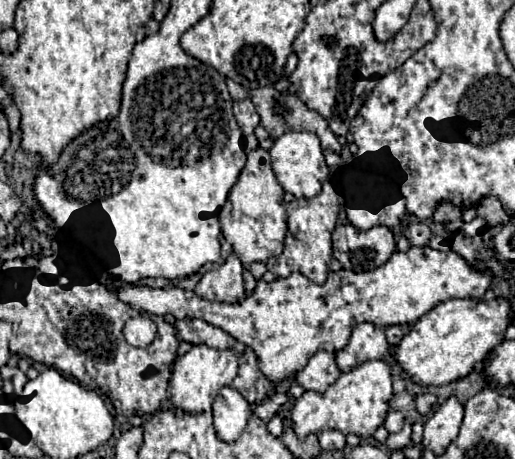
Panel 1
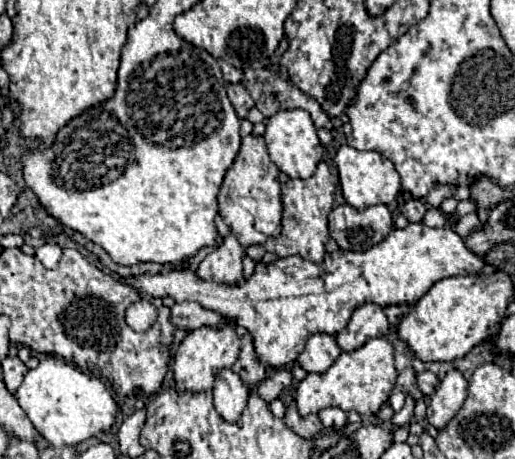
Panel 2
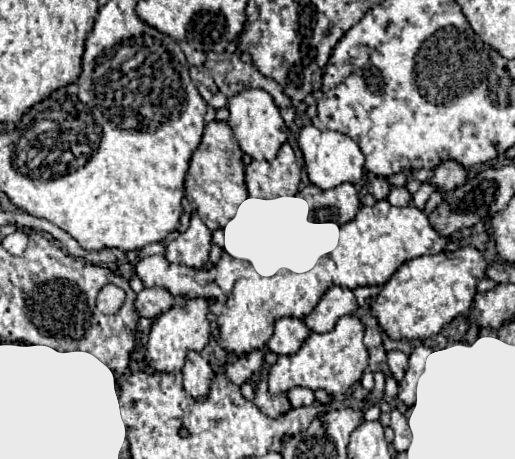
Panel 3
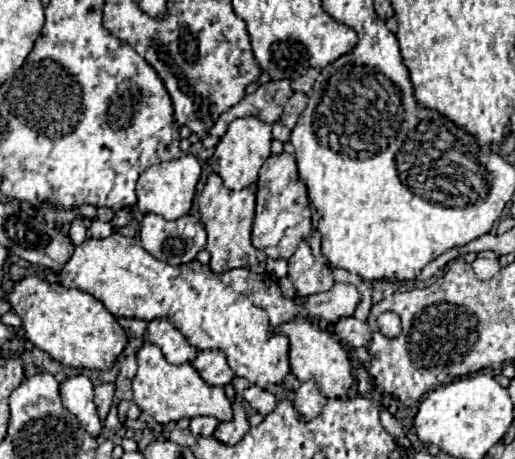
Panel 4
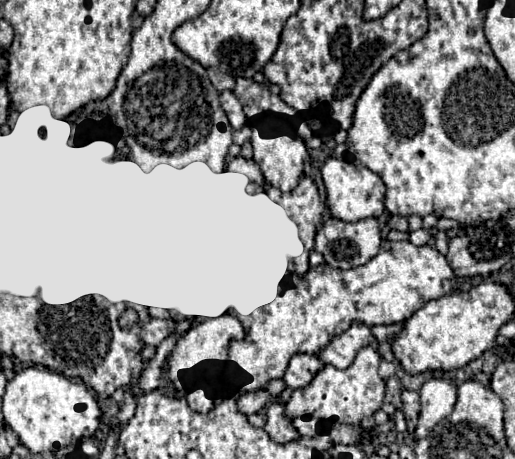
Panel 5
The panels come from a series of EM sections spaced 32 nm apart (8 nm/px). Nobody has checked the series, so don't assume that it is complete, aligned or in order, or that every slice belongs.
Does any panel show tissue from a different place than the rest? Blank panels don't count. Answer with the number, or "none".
none

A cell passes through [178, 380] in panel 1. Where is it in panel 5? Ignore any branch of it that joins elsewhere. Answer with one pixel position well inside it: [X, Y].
[201, 352]

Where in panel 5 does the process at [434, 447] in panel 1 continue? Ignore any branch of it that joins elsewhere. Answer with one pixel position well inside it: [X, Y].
[439, 397]

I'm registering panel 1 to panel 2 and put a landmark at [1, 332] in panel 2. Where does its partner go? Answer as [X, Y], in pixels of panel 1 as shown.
[1, 344]

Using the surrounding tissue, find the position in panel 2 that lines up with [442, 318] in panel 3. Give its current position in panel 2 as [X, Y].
[473, 340]

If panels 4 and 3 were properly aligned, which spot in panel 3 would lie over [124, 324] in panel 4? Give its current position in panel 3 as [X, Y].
[376, 292]

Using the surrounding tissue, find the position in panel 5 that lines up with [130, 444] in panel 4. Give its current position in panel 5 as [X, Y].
[382, 449]

